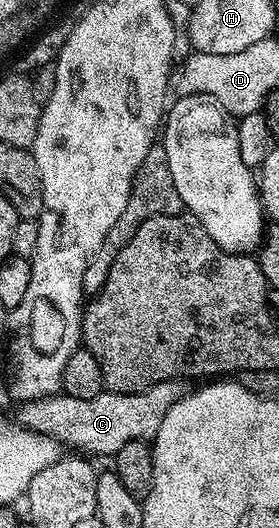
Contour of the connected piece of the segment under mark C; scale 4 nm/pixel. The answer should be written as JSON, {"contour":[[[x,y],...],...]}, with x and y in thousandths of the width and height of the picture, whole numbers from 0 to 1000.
{"contour":[[[656,720],[584,722],[581,725],[552,725],[538,733],[523,733],[523,741],[495,741],[491,744],[391,744],[384,741],[358,744],[337,756],[265,756],[240,748],[204,748],[197,752],[154,752],[133,759],[90,759],[68,769],[72,797],[68,803],[90,814],[111,816],[133,824],[183,828],[190,835],[219,845],[240,847],[247,852],[283,854],[301,862],[333,862],[330,858],[387,858],[409,862],[441,843],[470,835],[527,835],[541,837],[559,826],[566,809],[581,809],[581,794],[595,786],[595,778],[624,763],[638,763],[638,756],[659,750],[667,731]]]}

